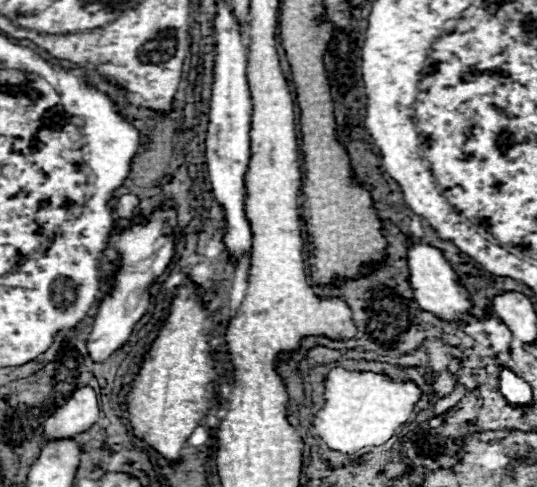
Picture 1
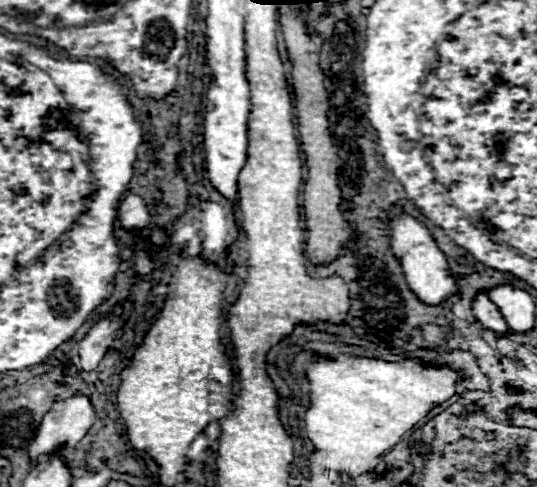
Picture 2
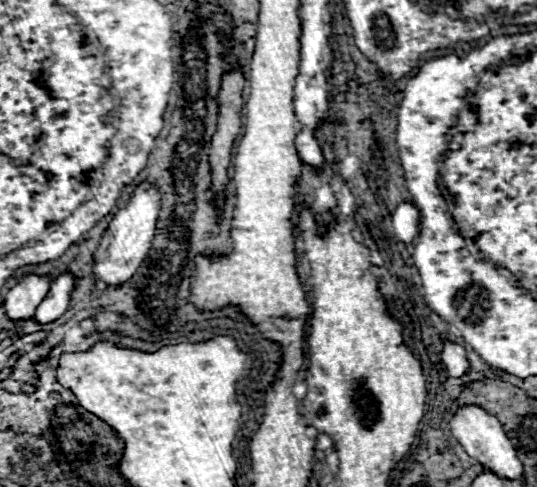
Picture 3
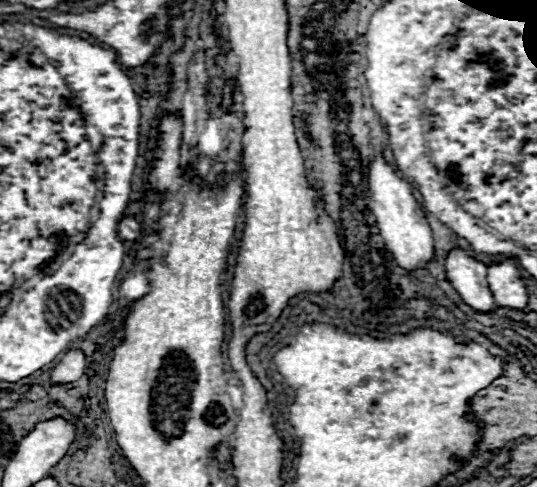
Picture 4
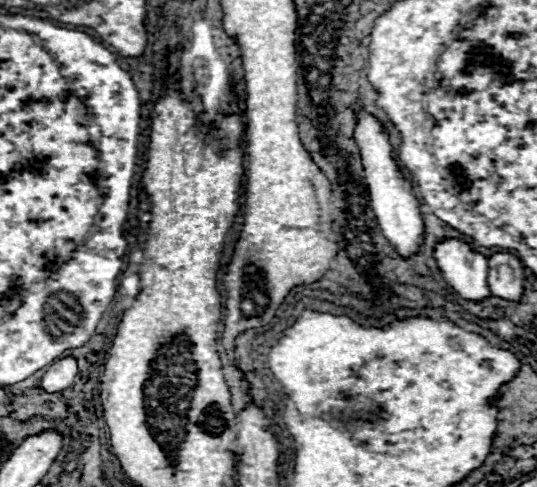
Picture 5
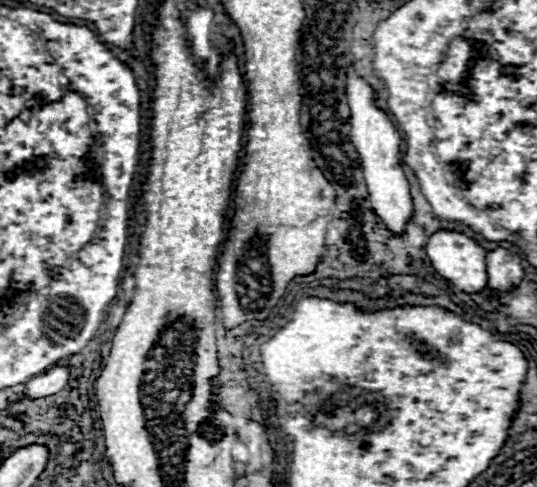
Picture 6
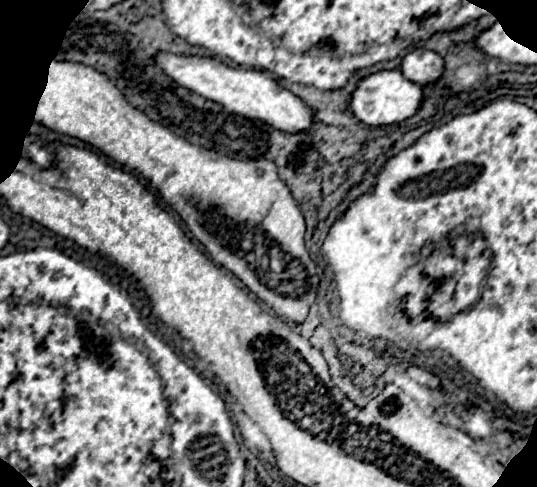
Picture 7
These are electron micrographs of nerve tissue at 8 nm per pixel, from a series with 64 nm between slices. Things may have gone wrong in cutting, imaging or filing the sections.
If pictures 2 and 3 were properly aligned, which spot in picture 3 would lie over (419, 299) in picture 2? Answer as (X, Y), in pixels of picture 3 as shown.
(117, 299)

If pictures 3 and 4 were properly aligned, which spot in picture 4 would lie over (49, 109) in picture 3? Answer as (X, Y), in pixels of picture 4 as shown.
(487, 109)

